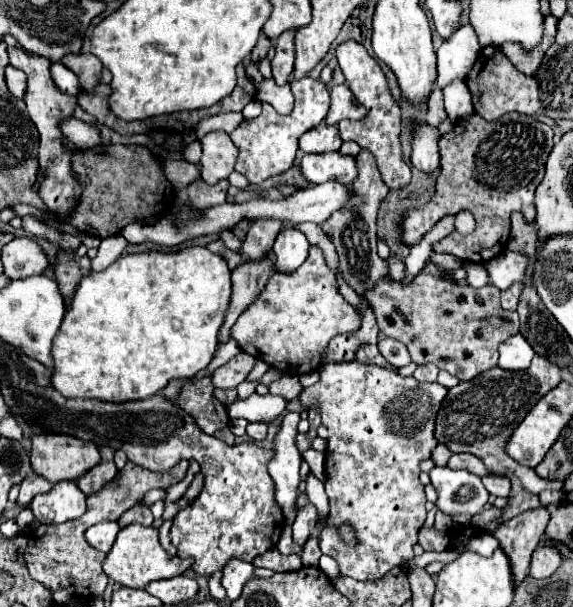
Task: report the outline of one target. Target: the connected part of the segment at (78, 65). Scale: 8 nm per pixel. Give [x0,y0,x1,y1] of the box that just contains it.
[62,53,102,91]

